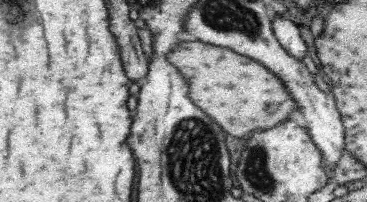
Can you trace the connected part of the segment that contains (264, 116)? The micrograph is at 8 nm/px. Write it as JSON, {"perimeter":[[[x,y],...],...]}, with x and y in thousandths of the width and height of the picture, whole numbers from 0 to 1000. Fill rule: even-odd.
{"perimeter":[[[542,198],[496,208],[460,292],[515,396],[518,480],[580,589],[608,619],[608,649],[640,678],[678,678],[689,649],[738,639],[809,550],[809,505],[782,431],[706,302],[684,302],[629,243],[553,213]]]}

